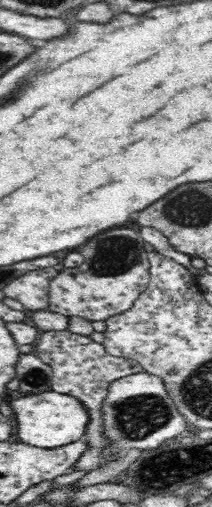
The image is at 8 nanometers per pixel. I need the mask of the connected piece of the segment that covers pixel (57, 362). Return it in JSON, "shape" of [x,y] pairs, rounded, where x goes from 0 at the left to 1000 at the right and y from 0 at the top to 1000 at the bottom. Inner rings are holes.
{"shape":[[[236,651],[193,653],[179,669],[156,679],[160,696],[198,714],[217,716],[250,734],[245,769],[274,777],[330,779],[368,787],[396,805],[415,809],[420,832],[396,854],[406,880],[396,893],[354,913],[358,929],[443,929],[519,909],[566,905],[575,895],[557,893],[524,903],[481,899],[481,886],[514,878],[514,868],[495,862],[481,834],[486,797],[509,781],[509,767],[533,753],[585,742],[679,734],[627,708],[547,704],[519,700],[476,677],[443,675],[425,663],[368,661],[330,651]]]}

